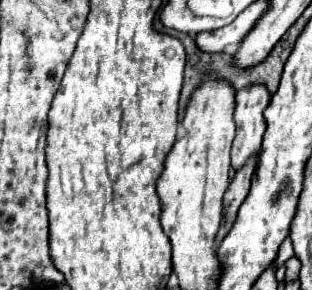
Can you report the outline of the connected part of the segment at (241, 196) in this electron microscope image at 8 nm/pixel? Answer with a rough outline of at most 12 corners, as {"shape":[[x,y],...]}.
{"shape":[[257,160],[235,172],[225,198],[223,222],[217,232],[221,242],[231,230],[237,210],[249,194]]}

